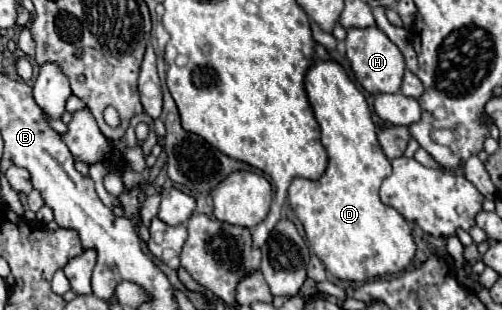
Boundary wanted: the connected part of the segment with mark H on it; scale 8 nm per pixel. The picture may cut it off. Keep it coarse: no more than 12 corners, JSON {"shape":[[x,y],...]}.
{"shape":[[377,29],[347,31],[347,59],[369,93],[397,93],[405,59]]}

